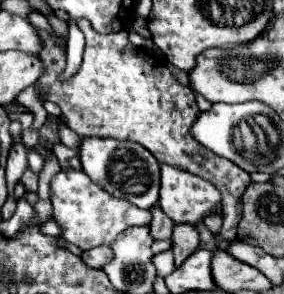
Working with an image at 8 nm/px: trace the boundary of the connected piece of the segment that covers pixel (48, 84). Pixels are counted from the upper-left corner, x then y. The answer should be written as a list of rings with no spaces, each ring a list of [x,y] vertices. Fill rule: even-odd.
[[[84,19],[78,21],[78,27],[86,37],[80,71],[68,81],[58,81],[58,75],[66,67],[66,55],[62,47],[58,47],[50,39],[50,35],[38,31],[44,39],[44,49],[38,57],[44,61],[46,71],[40,77],[40,83],[24,89],[24,93],[20,93],[16,101],[30,113],[34,113],[34,119],[42,119],[42,103],[38,99],[38,93],[42,91],[48,101],[56,103],[62,109],[66,125],[82,139],[96,135],[114,137],[118,141],[134,141],[146,147],[158,159],[158,163],[184,169],[210,181],[222,193],[222,239],[234,241],[238,223],[242,219],[242,195],[252,183],[252,177],[238,165],[232,165],[232,161],[216,157],[216,153],[204,149],[198,141],[192,139],[188,129],[200,115],[192,89],[188,85],[180,85],[162,61],[152,57],[148,51],[134,47],[128,41],[128,31],[98,35]]]

